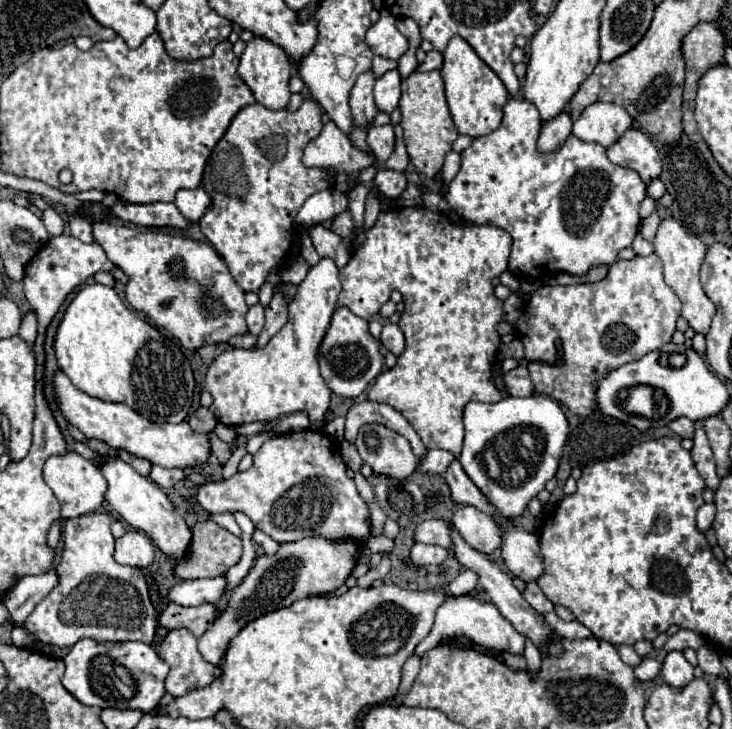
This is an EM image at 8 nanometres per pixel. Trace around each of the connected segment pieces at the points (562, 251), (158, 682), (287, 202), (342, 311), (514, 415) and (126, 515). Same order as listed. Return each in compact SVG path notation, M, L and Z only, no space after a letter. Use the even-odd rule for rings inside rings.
M511 98L505 108L503 108L503 122L497 130L493 130L491 134L487 136L481 136L481 138L475 138L473 144L461 154L461 170L459 174L451 180L449 188L447 188L447 204L451 206L451 210L455 210L461 218L477 224L477 226L497 226L497 228L503 228L505 232L509 232L509 236L513 239L511 254L509 257L509 270L513 274L519 274L519 276L529 276L533 280L543 280L545 272L569 272L569 274L583 274L587 272L589 268L597 266L597 264L613 264L617 260L617 254L619 250L631 246L635 234L637 234L637 228L639 228L639 204L643 202L645 198L645 182L641 182L639 174L635 170L629 170L629 168L623 168L623 166L617 166L613 164L609 158L607 158L607 152L603 146L595 144L595 142L583 142L579 140L577 136L569 136L569 140L553 154L539 154L537 152L537 136L539 136L539 114L537 114L537 108L531 104L531 102L525 102L521 98Z
M85 638L69 650L63 662L67 666L61 678L65 690L85 706L151 712L153 708L157 708L165 694L165 678L169 674L169 664L161 660L149 644L143 642L111 644Z
M303 100L299 110L289 112L283 110L267 110L261 104L249 104L241 108L231 120L227 132L213 148L205 172L203 172L203 188L211 198L211 206L199 220L199 228L205 238L213 244L213 248L225 258L235 282L245 292L259 292L259 288L267 282L267 276L273 268L281 268L287 260L287 254L293 248L293 222L303 202L319 192L329 190L333 184L333 170L327 168L307 168L301 158L305 146L321 132L321 108L315 100Z
M345 306L337 308L331 318L327 336L319 346L319 366L321 376L325 384L331 388L331 392L343 398L357 398L371 384L371 380L383 370L383 356L379 354L375 338L369 334L367 320L355 316Z
M545 396L503 398L495 404L469 402L463 410L465 442L459 462L473 484L497 506L505 518L517 518L545 484L555 476L563 446L569 434L569 422L561 406Z
M113 456L107 462L97 464L97 468L103 474L103 478L107 480L105 500L109 502L109 506L115 512L119 512L119 516L129 526L133 526L135 530L143 530L169 558L173 558L173 560L181 558L181 554L185 554L185 546L189 546L191 530L185 524L185 520L181 518L181 514L175 510L171 500L165 496L165 492L153 480L137 474L135 468L127 462L123 462L119 456Z

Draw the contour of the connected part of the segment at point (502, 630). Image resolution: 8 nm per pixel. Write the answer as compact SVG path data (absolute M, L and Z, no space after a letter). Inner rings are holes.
M457 596L457 598L449 598L439 610L437 610L437 616L435 616L435 624L433 624L433 630L429 632L429 636L425 640L421 640L415 648L415 654L417 656L423 656L427 650L431 650L433 646L441 644L443 640L451 640L455 636L469 636L475 644L479 646L485 646L489 650L497 650L497 652L503 652L503 650L511 650L515 654L521 654L523 652L523 642L525 642L525 636L519 634L513 624L509 620L503 618L503 614L497 610L497 606L493 602L481 602L473 596Z

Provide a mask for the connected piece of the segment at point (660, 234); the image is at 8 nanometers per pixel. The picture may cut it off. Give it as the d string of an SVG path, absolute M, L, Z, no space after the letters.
M663 218L661 224L659 224L659 230L657 230L657 236L653 240L653 246L655 246L655 254L661 258L663 262L663 270L665 270L665 284L677 294L677 298L681 300L683 304L683 310L681 310L681 316L689 322L689 326L695 330L695 332L701 332L701 334L707 334L709 330L709 324L713 320L713 314L715 314L715 306L713 302L709 302L709 298L705 296L701 284L699 284L699 268L701 268L701 262L705 258L705 250L707 246L693 234L689 234L677 220L673 218Z

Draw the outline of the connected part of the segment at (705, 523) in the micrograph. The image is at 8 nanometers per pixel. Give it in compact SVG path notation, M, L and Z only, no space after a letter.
M703 504L699 508L699 512L697 512L697 528L699 528L699 532L705 534L711 528L713 520L715 520L715 506L713 504Z

